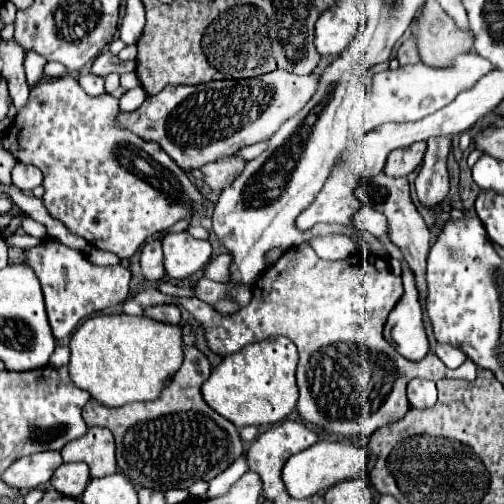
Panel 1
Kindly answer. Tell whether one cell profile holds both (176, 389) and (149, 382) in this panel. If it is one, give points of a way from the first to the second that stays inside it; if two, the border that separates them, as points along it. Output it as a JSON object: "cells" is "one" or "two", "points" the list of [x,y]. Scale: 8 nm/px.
{"cells":"two","points":[[91,398],[109,408],[120,408],[122,405],[132,404],[133,402],[157,400],[164,387],[172,380],[174,373],[182,366],[184,346]]}

